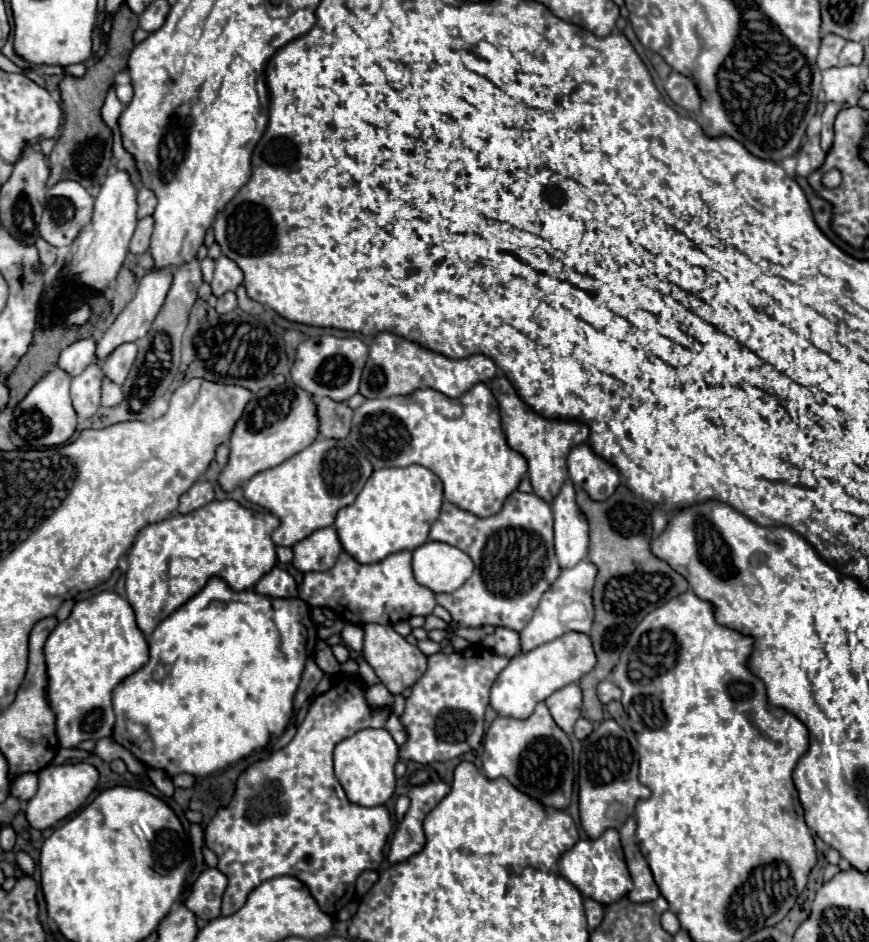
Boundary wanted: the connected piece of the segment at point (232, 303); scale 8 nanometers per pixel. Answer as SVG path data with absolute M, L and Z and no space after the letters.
M226 292L224 296L218 298L216 310L218 310L220 314L228 314L228 312L232 312L236 306L238 306L238 302L236 302L236 294L234 294L234 292Z

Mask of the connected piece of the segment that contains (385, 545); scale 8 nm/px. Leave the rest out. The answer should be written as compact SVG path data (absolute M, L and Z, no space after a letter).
M420 466L406 468L382 468L374 470L358 494L356 502L342 508L336 516L336 532L344 552L362 564L384 560L388 554L402 550L416 550L428 540L430 526L436 522L442 506L442 482L440 478Z

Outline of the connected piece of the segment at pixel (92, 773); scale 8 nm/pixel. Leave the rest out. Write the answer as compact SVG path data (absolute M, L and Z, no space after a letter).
M78 762L78 764L48 766L46 770L40 772L38 792L26 806L26 818L28 818L30 826L36 830L46 830L46 828L54 826L56 822L64 820L66 816L70 816L86 802L86 798L94 790L96 782L98 782L98 770L92 764Z

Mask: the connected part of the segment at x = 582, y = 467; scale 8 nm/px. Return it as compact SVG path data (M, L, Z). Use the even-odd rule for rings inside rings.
M578 444L568 454L568 472L574 484L582 486L592 500L608 500L620 484L618 470L592 452L588 444Z

